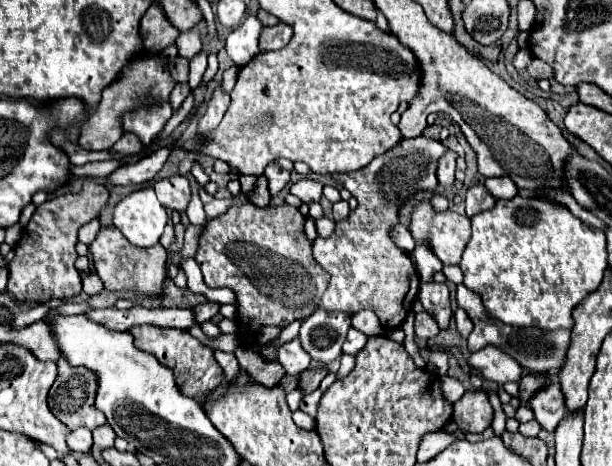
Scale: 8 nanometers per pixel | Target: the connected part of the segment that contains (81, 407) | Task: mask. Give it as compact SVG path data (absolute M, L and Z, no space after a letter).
M66 359L58 361L58 377L48 393L48 407L50 411L68 427L68 429L78 429L78 427L86 427L86 429L96 429L100 425L106 423L104 413L100 413L94 407L94 395L96 395L96 375L84 367L70 367Z

